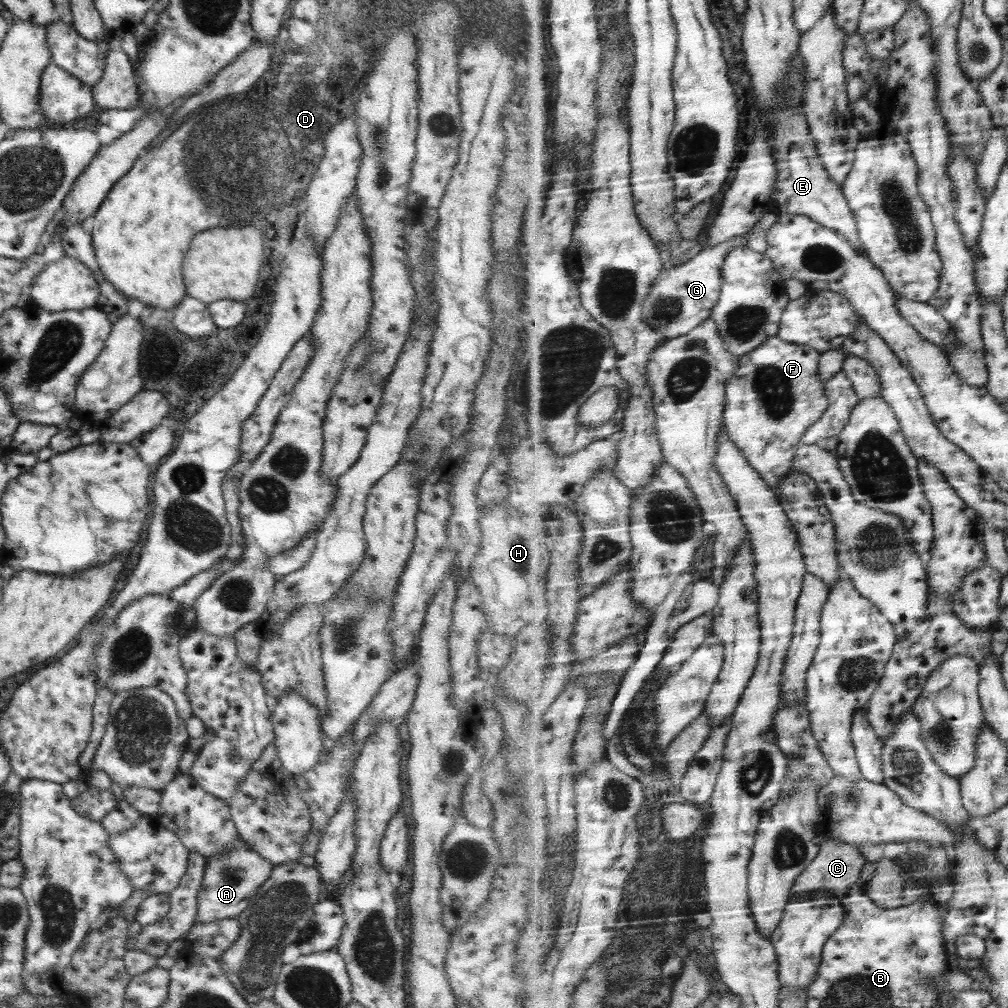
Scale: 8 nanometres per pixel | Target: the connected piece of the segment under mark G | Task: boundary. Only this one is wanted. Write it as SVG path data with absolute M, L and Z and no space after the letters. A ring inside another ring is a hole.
M750 233L730 239L715 247L705 248L693 259L672 269L666 269L652 284L651 295L644 302L644 319L666 337L676 338L692 332L711 318L714 307L720 302L723 289L722 266L732 250L750 244Z

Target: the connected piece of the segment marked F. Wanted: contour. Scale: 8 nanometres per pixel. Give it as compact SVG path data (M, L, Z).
M774 336L758 350L740 357L743 365L728 384L728 405L725 413L728 435L739 445L742 453L751 462L751 466L764 476L764 480L776 493L780 490L780 484L783 484L787 476L796 470L795 459L806 432L823 420L831 408L831 401L827 396L827 384L820 376L822 355L819 349L808 344L794 344Z

